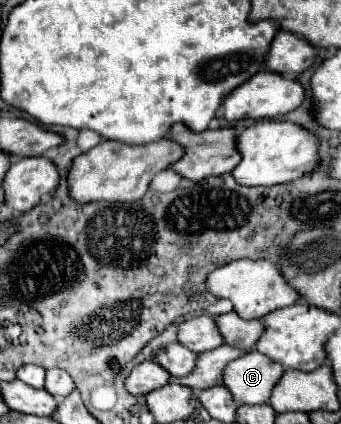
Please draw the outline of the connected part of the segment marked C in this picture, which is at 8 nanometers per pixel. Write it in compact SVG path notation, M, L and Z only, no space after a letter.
M254 351L226 365L224 385L232 391L236 401L244 405L262 405L268 403L268 397L282 375L284 367L280 363Z

